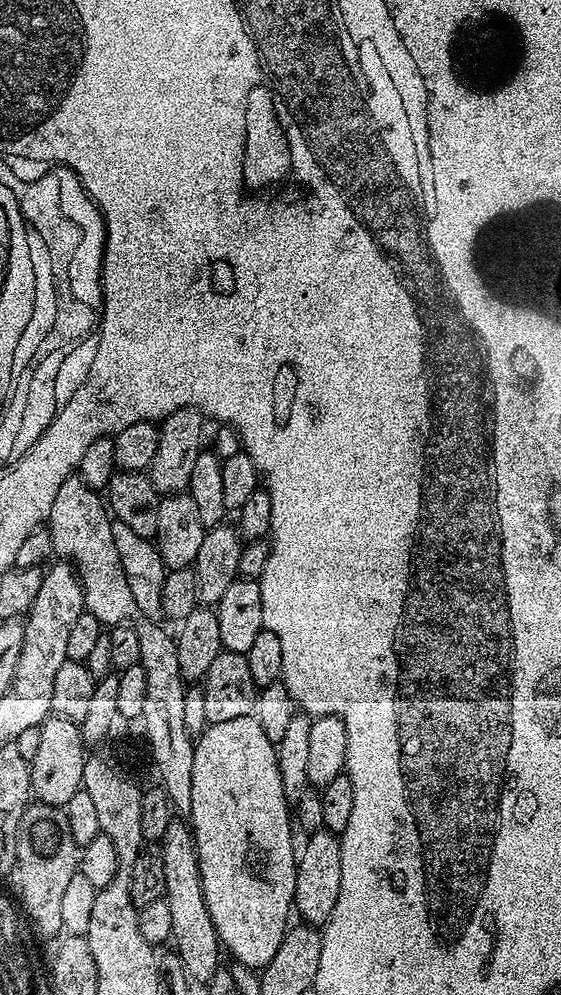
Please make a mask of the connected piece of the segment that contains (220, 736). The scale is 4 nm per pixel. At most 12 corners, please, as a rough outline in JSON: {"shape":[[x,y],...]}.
{"shape":[[255,716],[195,741],[190,829],[237,964],[278,954],[294,816]]}

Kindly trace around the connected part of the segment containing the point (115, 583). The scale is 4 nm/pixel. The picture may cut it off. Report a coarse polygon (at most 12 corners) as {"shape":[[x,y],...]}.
{"shape":[[79,474],[46,521],[75,568],[85,609],[104,626],[140,616],[113,517]]}

